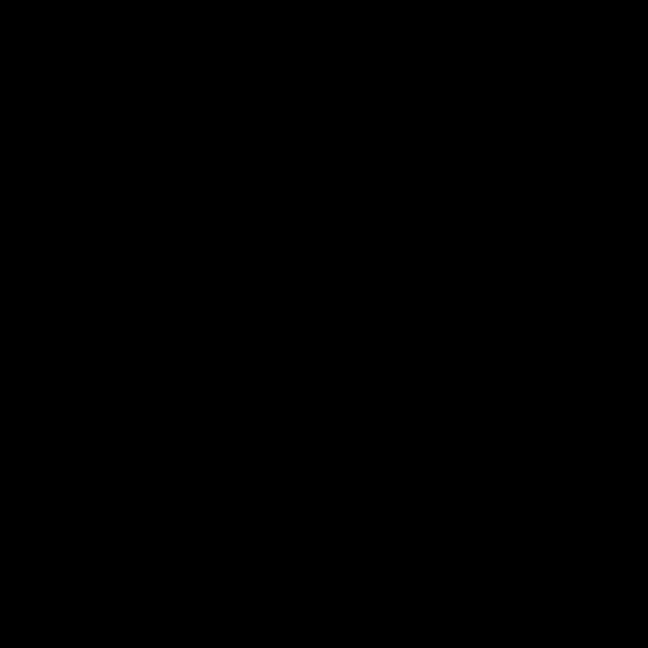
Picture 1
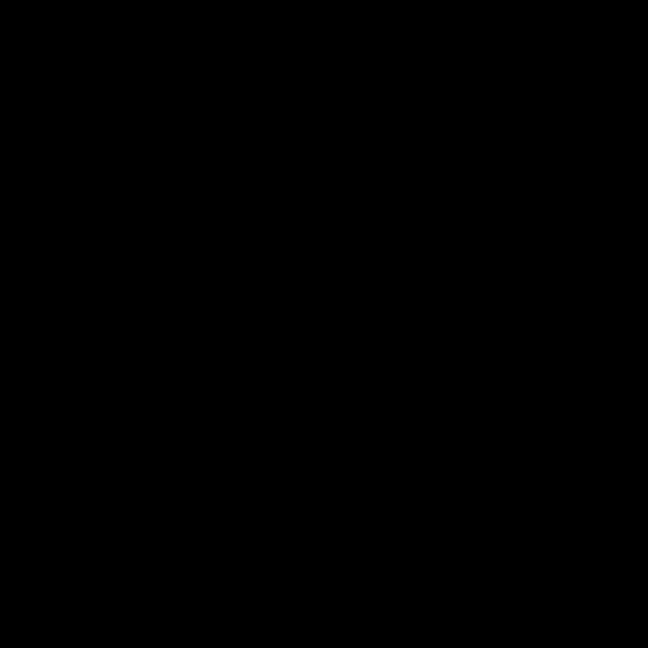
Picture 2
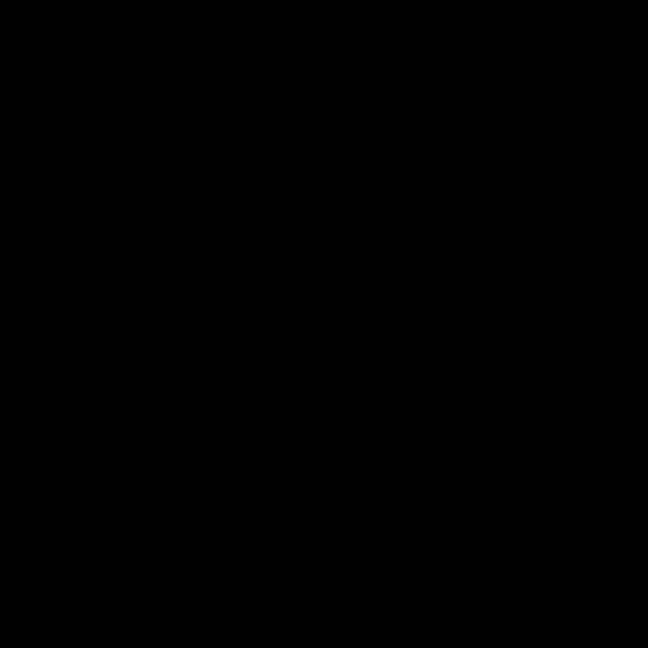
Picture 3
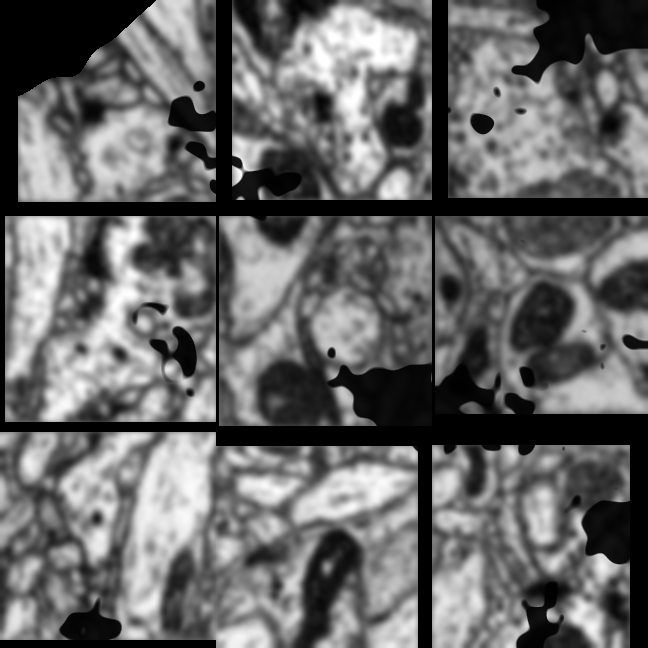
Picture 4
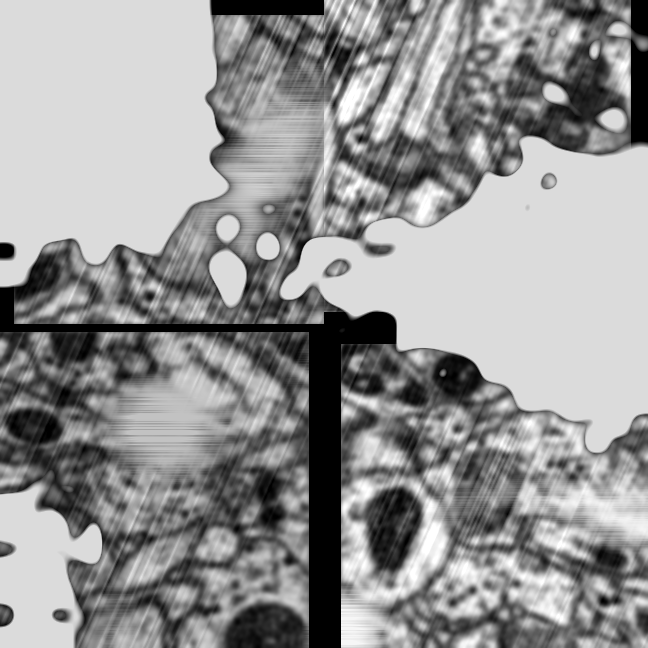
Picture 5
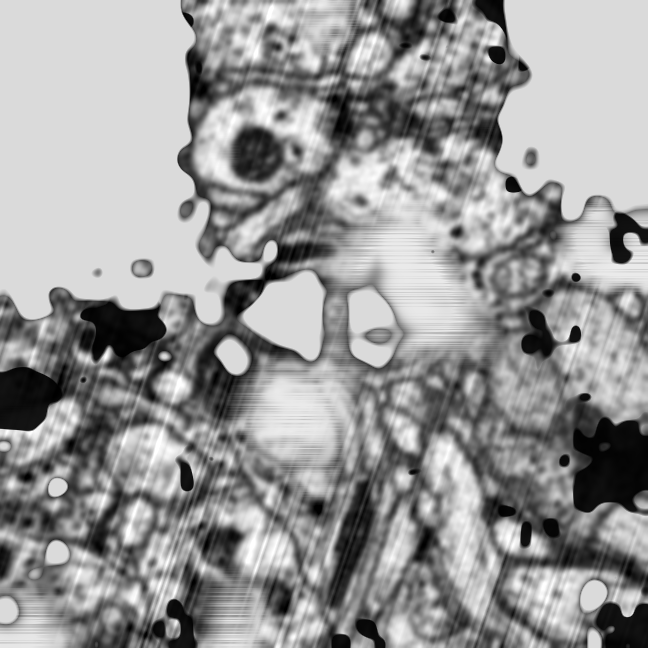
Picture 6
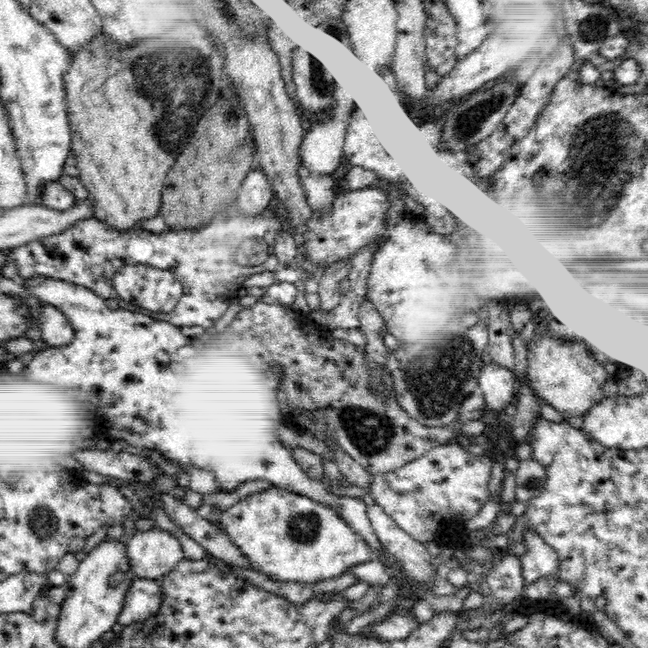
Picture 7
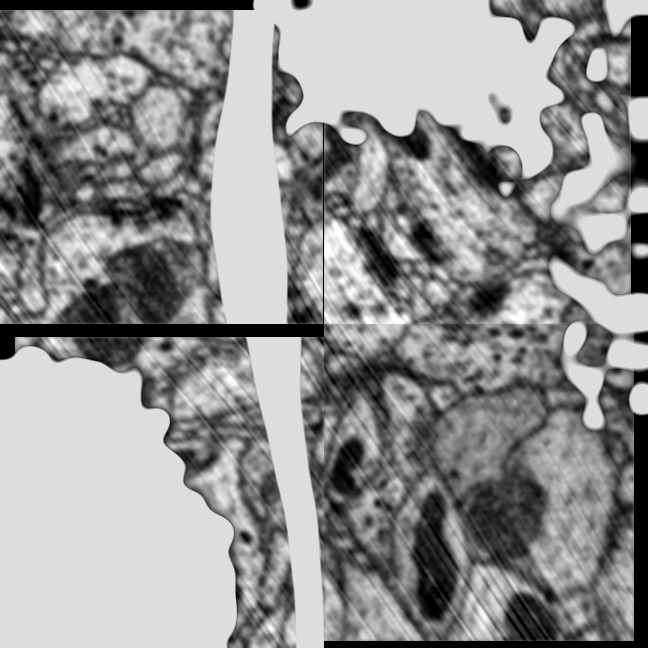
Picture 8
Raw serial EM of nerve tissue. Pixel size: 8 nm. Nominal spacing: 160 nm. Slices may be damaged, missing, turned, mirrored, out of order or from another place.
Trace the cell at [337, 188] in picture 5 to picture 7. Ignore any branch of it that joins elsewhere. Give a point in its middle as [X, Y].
[318, 188]

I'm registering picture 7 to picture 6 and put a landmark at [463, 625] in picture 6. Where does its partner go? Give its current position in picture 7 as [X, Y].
[416, 1]

